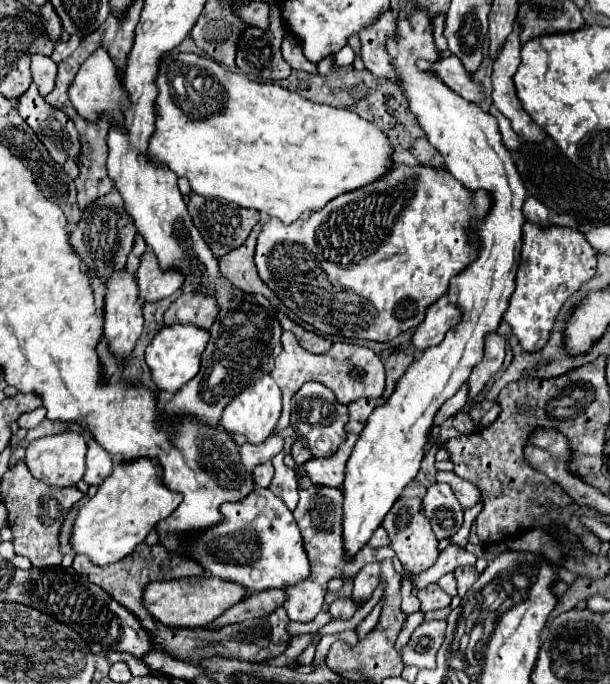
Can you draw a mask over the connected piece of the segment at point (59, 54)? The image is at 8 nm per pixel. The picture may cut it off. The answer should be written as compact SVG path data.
M70 36L68 42L60 42L60 44L56 44L56 48L54 48L54 52L52 52L54 62L60 62L62 58L70 56L70 54L76 50L78 44L80 44L80 38L76 38L76 36Z

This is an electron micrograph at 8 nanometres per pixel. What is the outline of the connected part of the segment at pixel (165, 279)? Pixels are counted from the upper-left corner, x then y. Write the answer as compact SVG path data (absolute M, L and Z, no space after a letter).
M146 250L142 254L136 278L138 278L140 298L144 302L156 302L166 296L172 296L180 290L184 282L184 274L180 270L170 270L170 268L162 270L152 250Z

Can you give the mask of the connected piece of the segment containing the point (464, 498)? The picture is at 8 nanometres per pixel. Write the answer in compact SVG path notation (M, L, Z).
M438 472L438 474L436 474L436 480L450 484L452 492L456 494L458 502L460 502L464 508L472 508L472 506L478 504L480 498L482 498L480 488L478 488L476 484L460 478L460 476L456 476L454 472Z

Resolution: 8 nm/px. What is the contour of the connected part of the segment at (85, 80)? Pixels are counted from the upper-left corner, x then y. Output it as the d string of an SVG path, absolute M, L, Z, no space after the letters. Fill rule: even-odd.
M104 48L96 50L96 54L92 54L80 66L80 70L70 86L70 98L72 98L72 104L78 110L78 114L92 122L100 114L108 114L110 118L116 118L118 122L122 120L122 110L128 108L128 96L124 94L124 88L122 88L120 76L116 74L116 66L114 66L112 58L108 58L108 52Z

